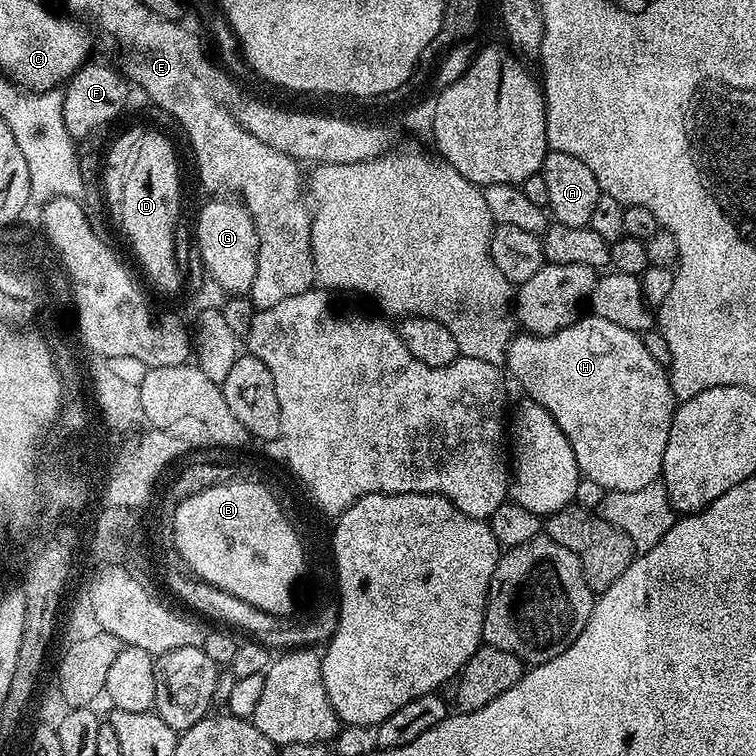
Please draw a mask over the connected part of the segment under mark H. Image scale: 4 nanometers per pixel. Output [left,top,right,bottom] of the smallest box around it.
[506,314,678,492]

